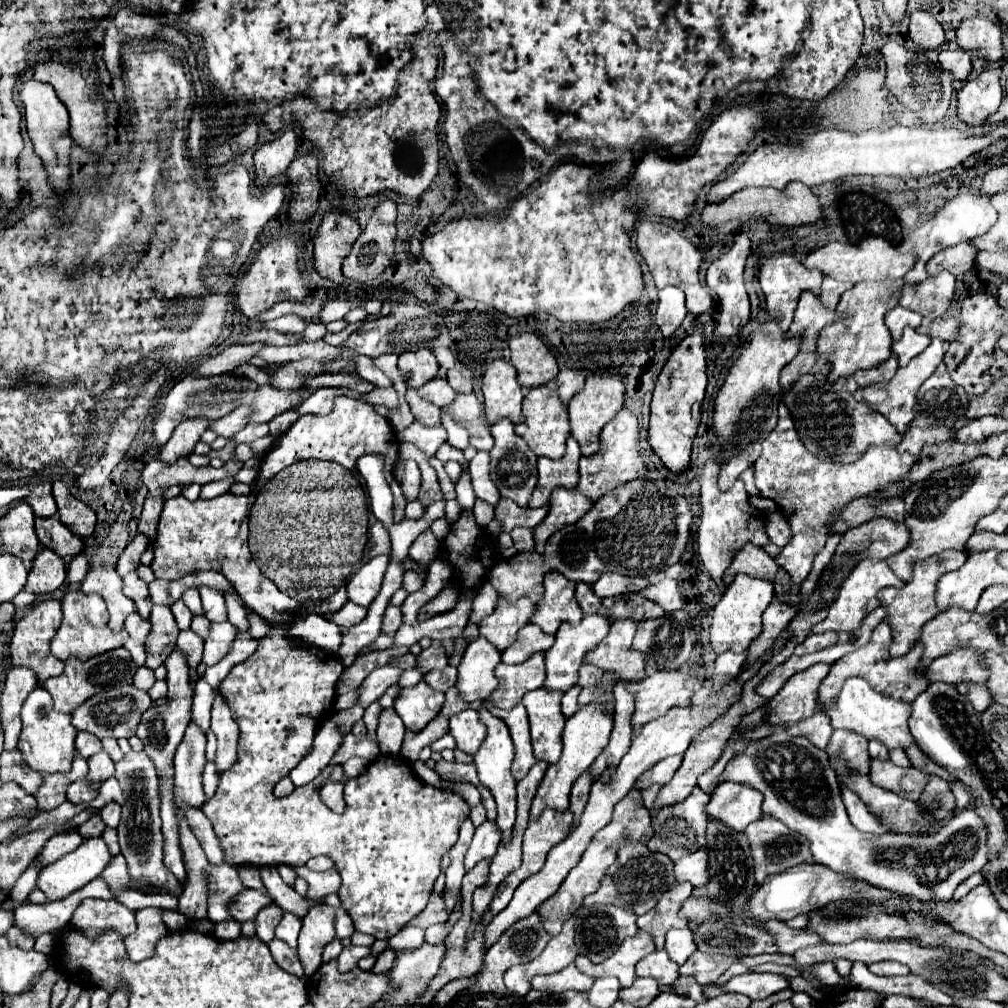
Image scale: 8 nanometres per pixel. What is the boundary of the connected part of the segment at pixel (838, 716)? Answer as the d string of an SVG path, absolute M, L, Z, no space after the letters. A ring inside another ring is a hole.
M850 678L850 680L846 680L844 688L840 690L840 694L832 702L822 704L820 712L830 716L832 728L854 730L854 732L866 736L868 740L870 738L878 738L890 750L892 748L906 748L912 742L912 736L908 732L910 704L894 700L890 696L882 696L864 678Z

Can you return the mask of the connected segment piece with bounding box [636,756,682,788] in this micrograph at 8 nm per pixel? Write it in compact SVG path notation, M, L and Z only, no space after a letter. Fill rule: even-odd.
M670 756L664 758L662 762L658 762L654 768L650 768L648 772L644 772L638 780L636 780L636 788L646 788L650 784L660 784L664 786L666 782L670 782L670 778L674 776L674 772L680 768L682 764L682 756Z

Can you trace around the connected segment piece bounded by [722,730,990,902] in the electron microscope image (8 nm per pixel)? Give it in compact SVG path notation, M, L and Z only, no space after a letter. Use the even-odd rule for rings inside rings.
M778 730L766 740L748 744L746 752L742 756L736 756L736 760L730 760L726 766L726 776L722 780L750 784L758 788L764 794L762 812L770 814L772 818L782 820L788 828L800 832L810 840L810 852L812 860L816 864L822 864L838 874L854 876L860 882L866 882L876 888L884 888L920 902L946 902L952 900L952 894L960 882L964 882L968 876L980 872L988 860L988 830L978 816L976 808L970 806L962 814L958 812L938 836L928 836L926 840L918 840L918 836L894 836L890 832L886 834L864 834L856 830L846 814L846 808L840 800L840 784L830 768L828 754L814 744L810 744L804 736L790 736L786 730Z

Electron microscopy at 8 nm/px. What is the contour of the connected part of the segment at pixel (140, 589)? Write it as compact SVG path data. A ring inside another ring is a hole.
M134 570L124 576L124 594L134 600L136 612L142 618L148 618L150 616L152 600L150 600L150 594L148 594L148 584L142 578L138 578L138 574Z

